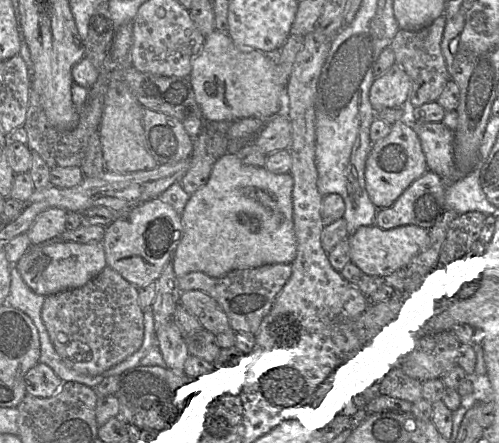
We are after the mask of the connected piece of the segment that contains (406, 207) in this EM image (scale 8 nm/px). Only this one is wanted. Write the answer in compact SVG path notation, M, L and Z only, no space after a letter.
M427 170L401 194L391 207L377 211L375 225L383 230L415 225L430 231L441 221L447 211L445 205L446 188L447 185L445 185L438 174Z

